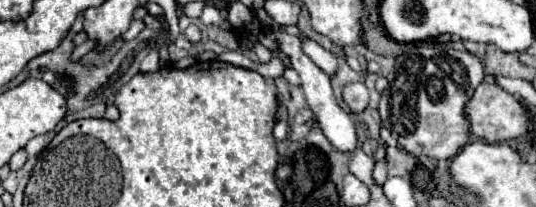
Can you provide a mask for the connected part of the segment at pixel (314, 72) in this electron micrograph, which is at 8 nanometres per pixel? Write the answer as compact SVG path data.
M283 34L283 38L279 40L281 44L281 52L287 54L289 62L291 62L291 68L301 76L301 86L305 90L305 98L313 110L313 114L317 116L317 124L321 126L323 134L329 138L329 142L333 146L337 146L339 150L355 150L357 146L357 134L355 134L355 128L351 124L351 114L345 112L343 108L339 108L339 104L335 102L335 96L333 96L333 90L331 90L331 82L329 82L329 76L303 52L301 48L301 38L299 36L289 36L289 34Z

